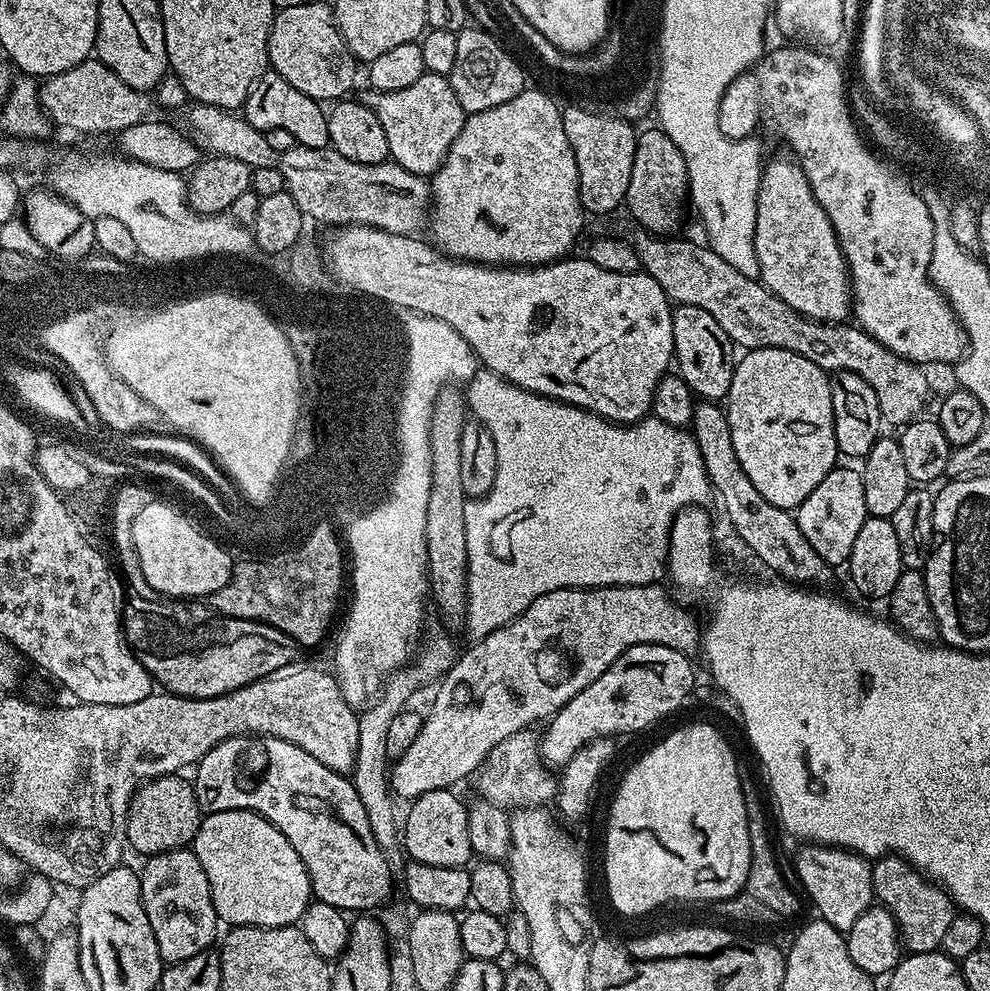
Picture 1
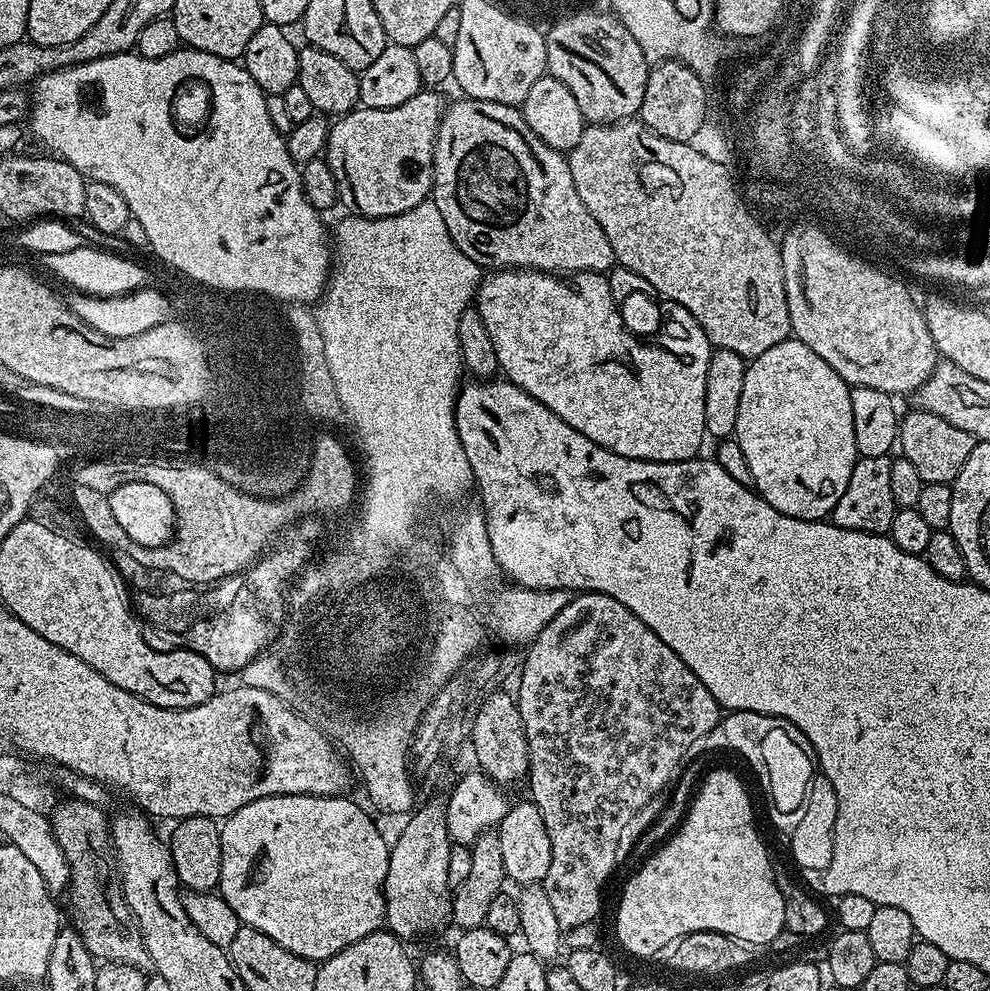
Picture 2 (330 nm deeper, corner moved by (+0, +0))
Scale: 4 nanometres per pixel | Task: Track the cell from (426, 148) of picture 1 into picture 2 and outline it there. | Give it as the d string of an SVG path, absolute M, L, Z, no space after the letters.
M459 99L445 107L438 126L430 195L458 250L484 270L533 268L536 272L557 274L611 272L616 255L606 234L602 234L602 226L594 222L590 210L586 210L582 198L578 198L578 190L574 190L574 178L570 178L565 153L546 146L546 142L526 126L526 118L519 107L502 102Z

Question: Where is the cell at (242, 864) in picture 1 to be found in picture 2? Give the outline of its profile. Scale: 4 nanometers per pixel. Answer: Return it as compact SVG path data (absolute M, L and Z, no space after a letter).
M271 796L258 798L233 816L227 817L220 824L220 841L222 842L222 874L220 875L219 895L238 914L241 925L258 930L266 934L266 938L274 938L278 946L290 950L290 954L298 954L302 958L313 962L329 960L338 950L346 950L366 934L374 934L385 927L384 918L384 883L388 869L389 841L384 841L382 833L376 829L376 824L355 804L344 796Z

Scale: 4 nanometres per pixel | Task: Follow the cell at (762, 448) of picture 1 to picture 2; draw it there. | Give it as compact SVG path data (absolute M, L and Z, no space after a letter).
M798 339L783 340L778 342L778 346L770 346L770 350L766 350L766 354L751 357L746 370L746 378L742 382L742 398L738 402L738 422L734 439L742 450L742 458L746 458L746 466L750 466L754 490L763 500L770 502L770 506L774 506L774 510L799 520L824 520L831 517L834 506L838 506L838 498L842 498L846 485L850 482L850 474L858 459L854 442L854 414L850 411L851 393L852 388L818 354L814 354L809 346L804 345Z

